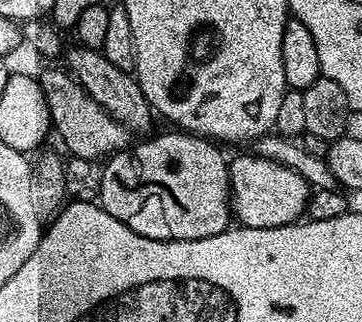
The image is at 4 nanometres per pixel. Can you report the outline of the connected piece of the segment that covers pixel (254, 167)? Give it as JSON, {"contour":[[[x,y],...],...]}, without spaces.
{"contour":[[[250,154],[228,161],[231,212],[238,225],[247,228],[278,228],[296,224],[306,215],[311,187],[295,170],[267,157]]]}

